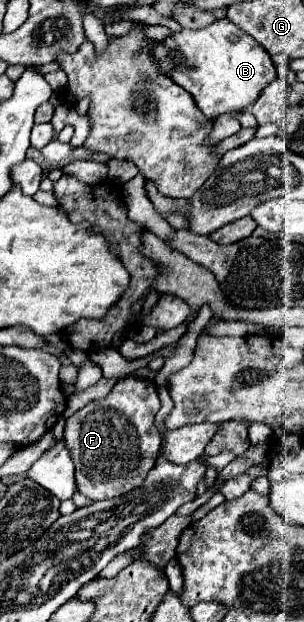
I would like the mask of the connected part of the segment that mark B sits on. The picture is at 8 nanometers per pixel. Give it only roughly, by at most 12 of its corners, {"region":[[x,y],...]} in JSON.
{"region":[[228,18],[146,50],[210,120],[276,78],[270,54]]}

